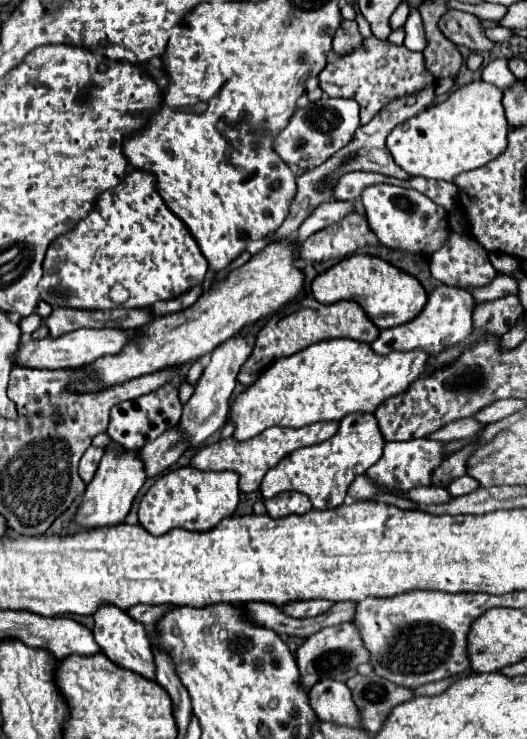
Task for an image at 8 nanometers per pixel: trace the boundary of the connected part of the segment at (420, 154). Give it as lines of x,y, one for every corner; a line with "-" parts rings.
485,81
467,83
459,89
455,89
443,103
431,105
429,109
421,111
419,115
415,115
415,117
407,119
405,123
397,125
387,137
387,149
391,151
395,163
403,171
407,171
411,177
421,175
421,177
429,177
429,179
453,181
455,175
483,167
507,149
509,125
507,125
507,119
505,119
505,109
503,109
501,97
503,97
501,89
497,89
491,83
485,83

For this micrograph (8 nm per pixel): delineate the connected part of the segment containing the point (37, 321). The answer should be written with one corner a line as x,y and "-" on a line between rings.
33,313
33,315
29,315
29,317
23,317
23,319
19,321
21,335
31,335
39,325
41,325
41,317
39,317
37,313

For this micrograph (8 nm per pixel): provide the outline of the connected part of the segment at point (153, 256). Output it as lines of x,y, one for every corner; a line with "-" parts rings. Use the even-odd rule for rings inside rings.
131,171
111,191
103,191
95,201
95,209
81,219
75,229
55,239
43,261
43,279
39,281
41,299
57,307
73,309
111,309
109,289
121,283
131,297
125,307
151,307
159,299
171,299
187,289
203,283
207,273
207,259
183,221
179,221
159,199
155,177
145,171

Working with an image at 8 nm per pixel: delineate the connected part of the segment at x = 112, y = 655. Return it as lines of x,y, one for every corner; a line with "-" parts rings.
105,605
99,607
99,611
93,615
95,619
95,627
93,627
93,637
95,643
101,647
101,653
107,655
109,661
113,661
115,665
133,671
145,679
155,681
155,661
153,661
153,651
151,651
151,643
147,637
147,631
141,623
133,621
123,609
113,607
113,605

